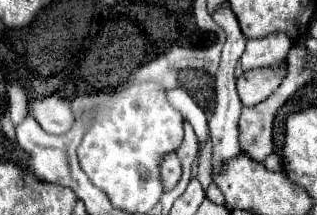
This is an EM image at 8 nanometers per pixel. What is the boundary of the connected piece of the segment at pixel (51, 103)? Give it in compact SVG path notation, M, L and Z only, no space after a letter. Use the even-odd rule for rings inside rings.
M28 95L28 115L32 115L46 133L64 135L72 129L74 117L70 103L58 95L32 97Z

